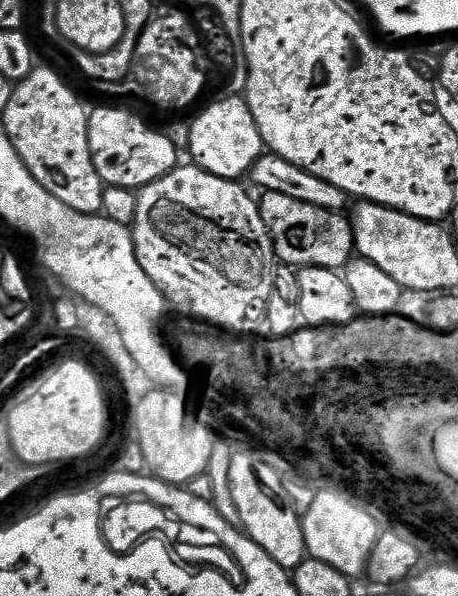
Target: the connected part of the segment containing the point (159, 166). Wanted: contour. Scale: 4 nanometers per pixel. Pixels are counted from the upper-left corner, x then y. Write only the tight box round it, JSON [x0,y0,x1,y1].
[87,107,179,192]

